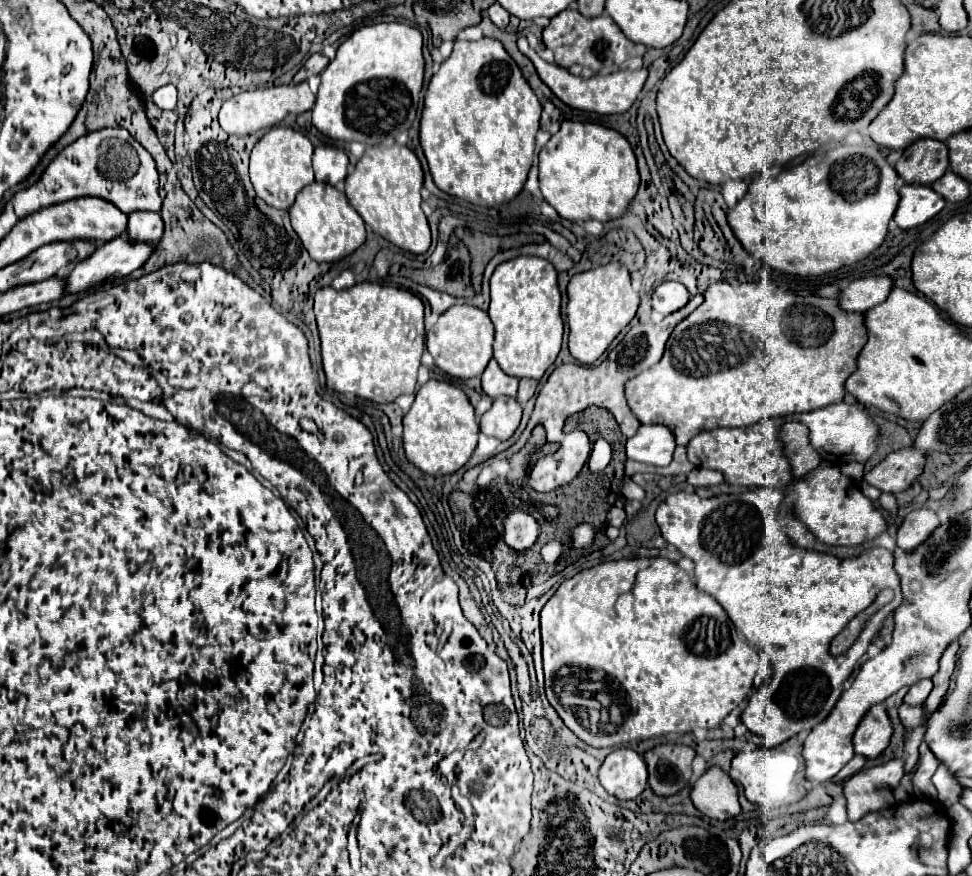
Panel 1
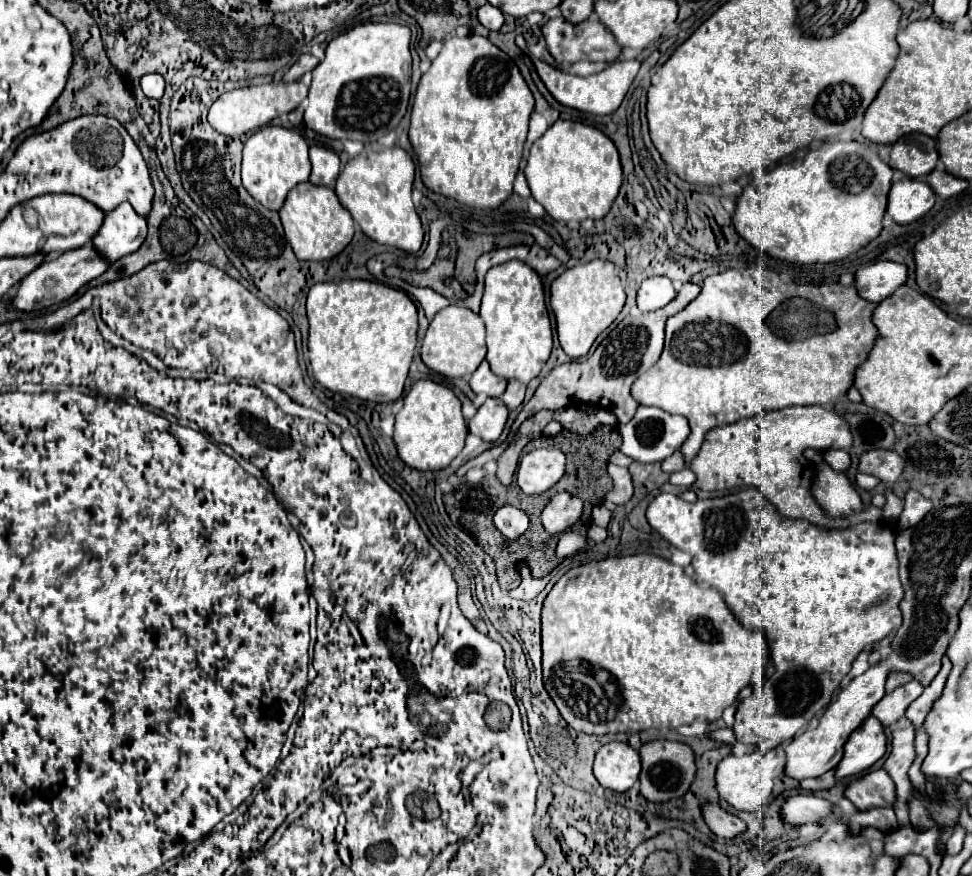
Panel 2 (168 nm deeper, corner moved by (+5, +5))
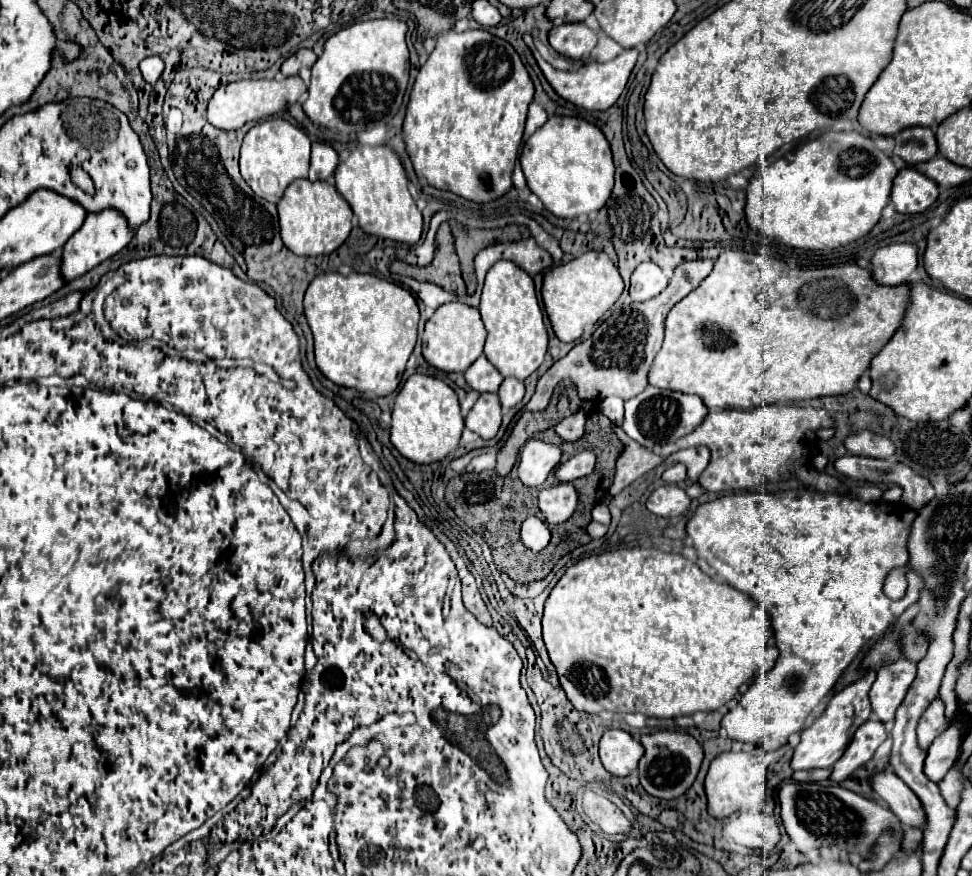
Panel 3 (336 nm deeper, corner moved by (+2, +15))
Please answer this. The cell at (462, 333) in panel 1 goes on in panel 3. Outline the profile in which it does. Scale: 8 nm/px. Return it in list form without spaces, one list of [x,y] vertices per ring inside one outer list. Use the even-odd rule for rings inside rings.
[[[454,301],[436,309],[434,315],[426,321],[422,335],[422,355],[436,369],[448,373],[462,373],[482,355],[484,341],[486,341],[486,329],[482,325],[480,313],[474,307]]]

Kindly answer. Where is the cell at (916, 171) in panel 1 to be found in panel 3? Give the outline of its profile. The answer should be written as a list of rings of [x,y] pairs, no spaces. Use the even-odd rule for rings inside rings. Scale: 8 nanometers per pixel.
[[[908,127],[900,131],[894,139],[896,139],[894,153],[902,157],[908,165],[928,161],[938,153],[936,137],[930,127]]]

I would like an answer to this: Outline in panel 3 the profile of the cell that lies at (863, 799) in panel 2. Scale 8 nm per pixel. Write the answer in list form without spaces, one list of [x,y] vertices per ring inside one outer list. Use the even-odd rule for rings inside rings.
[[[886,769],[884,773],[876,773],[872,777],[872,787],[876,795],[884,803],[888,803],[888,807],[902,821],[902,825],[920,829],[924,827],[926,813],[922,809],[920,799],[916,797],[916,793],[912,793],[912,789],[904,781],[898,779],[896,773],[892,773],[890,769]]]

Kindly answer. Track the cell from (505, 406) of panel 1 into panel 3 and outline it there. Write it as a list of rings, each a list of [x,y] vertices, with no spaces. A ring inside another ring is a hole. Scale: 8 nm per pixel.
[[[482,393],[464,421],[466,421],[466,427],[476,435],[480,435],[482,439],[492,439],[498,433],[498,427],[502,421],[500,401],[496,393]]]

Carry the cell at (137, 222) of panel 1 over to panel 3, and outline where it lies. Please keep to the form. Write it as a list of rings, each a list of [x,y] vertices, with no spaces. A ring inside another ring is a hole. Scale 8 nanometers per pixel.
[[[104,209],[100,213],[86,215],[82,227],[62,247],[62,255],[60,255],[62,279],[68,283],[68,281],[88,273],[96,265],[100,265],[102,261],[110,259],[120,249],[124,249],[132,237],[134,237],[134,233],[128,233],[128,225],[124,225],[124,217],[120,217],[120,213],[112,213],[110,209]]]

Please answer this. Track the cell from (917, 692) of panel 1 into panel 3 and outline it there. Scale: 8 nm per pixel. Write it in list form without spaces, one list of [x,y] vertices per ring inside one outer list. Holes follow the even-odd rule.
[[[900,659],[878,669],[878,677],[870,689],[872,713],[882,721],[894,721],[894,713],[906,697],[908,687],[916,677],[916,663]]]

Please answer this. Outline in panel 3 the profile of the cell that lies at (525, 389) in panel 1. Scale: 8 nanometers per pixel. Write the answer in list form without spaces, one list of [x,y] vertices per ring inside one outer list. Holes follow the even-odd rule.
[[[512,377],[504,379],[502,385],[500,385],[500,389],[498,389],[498,397],[500,397],[500,403],[502,403],[504,409],[514,407],[524,397],[524,383],[522,381],[516,381]]]

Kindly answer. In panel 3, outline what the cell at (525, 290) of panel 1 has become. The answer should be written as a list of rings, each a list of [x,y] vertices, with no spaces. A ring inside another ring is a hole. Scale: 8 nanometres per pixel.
[[[500,261],[486,275],[478,309],[488,331],[484,345],[486,359],[500,371],[502,377],[516,377],[524,381],[540,367],[548,349],[548,333],[536,299],[534,281],[528,277],[528,273],[516,269],[512,261]]]

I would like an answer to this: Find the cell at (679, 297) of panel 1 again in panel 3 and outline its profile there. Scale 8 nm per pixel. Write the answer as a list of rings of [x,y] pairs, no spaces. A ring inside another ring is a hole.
[[[640,263],[630,277],[630,297],[632,301],[648,301],[656,297],[668,285],[668,277],[654,263]]]

